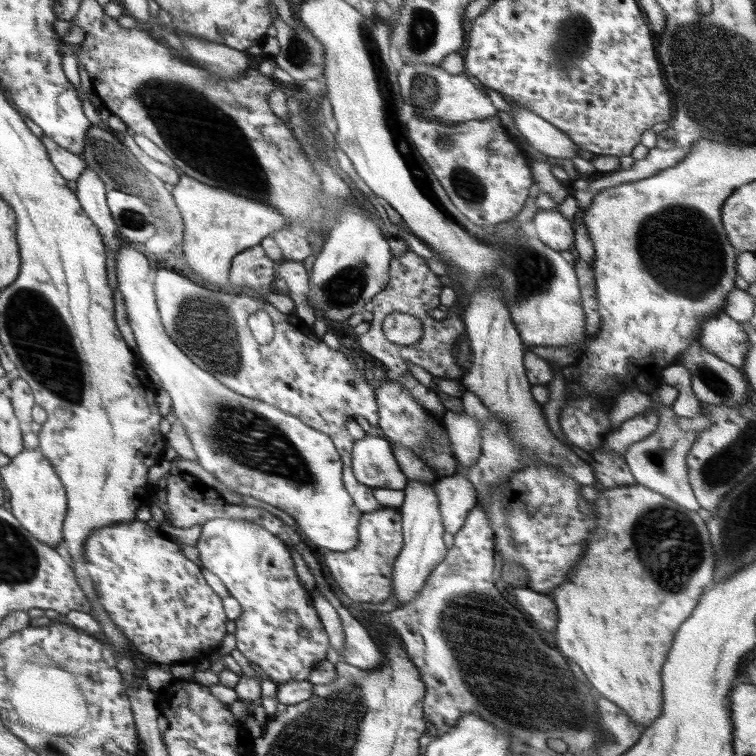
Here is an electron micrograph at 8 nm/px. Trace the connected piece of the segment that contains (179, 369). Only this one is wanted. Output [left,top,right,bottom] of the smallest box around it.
[116,239,363,553]

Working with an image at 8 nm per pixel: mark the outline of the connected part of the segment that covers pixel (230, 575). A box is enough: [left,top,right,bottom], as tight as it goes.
[195,518,330,685]

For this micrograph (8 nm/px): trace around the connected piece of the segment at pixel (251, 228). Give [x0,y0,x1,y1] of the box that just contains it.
[171,174,294,286]

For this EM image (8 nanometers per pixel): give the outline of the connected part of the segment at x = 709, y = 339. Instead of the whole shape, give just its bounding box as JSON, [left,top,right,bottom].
[699,312,751,368]

